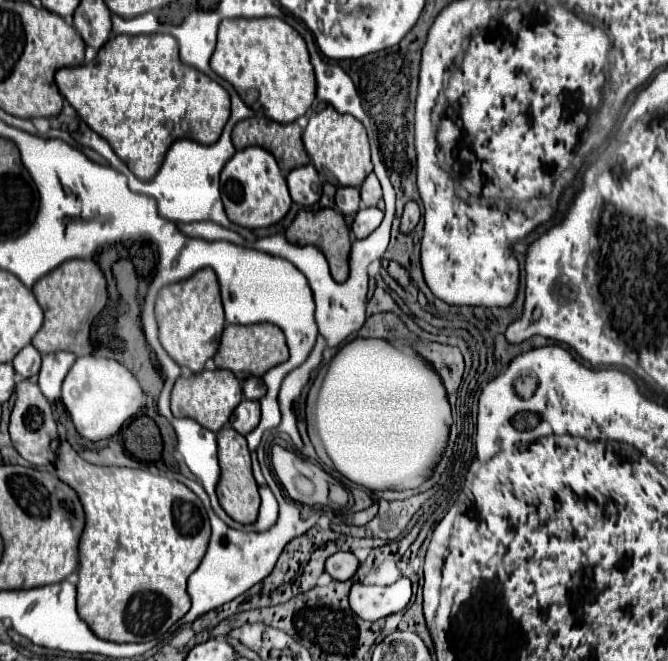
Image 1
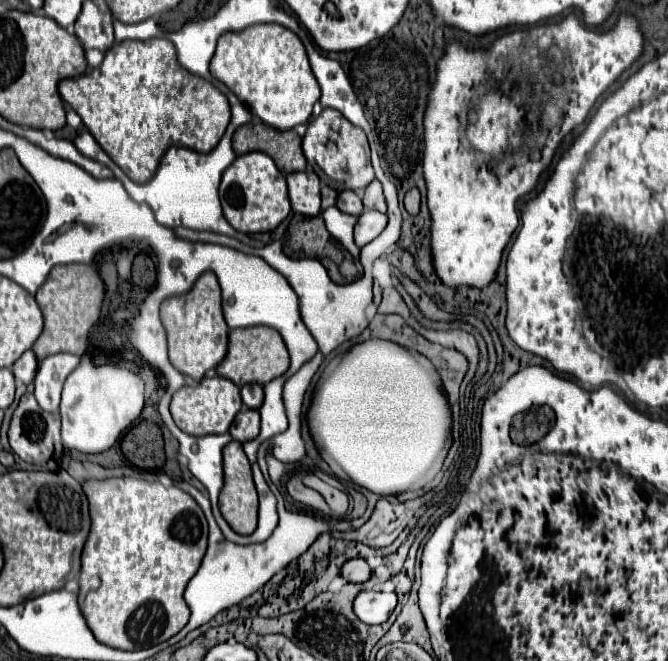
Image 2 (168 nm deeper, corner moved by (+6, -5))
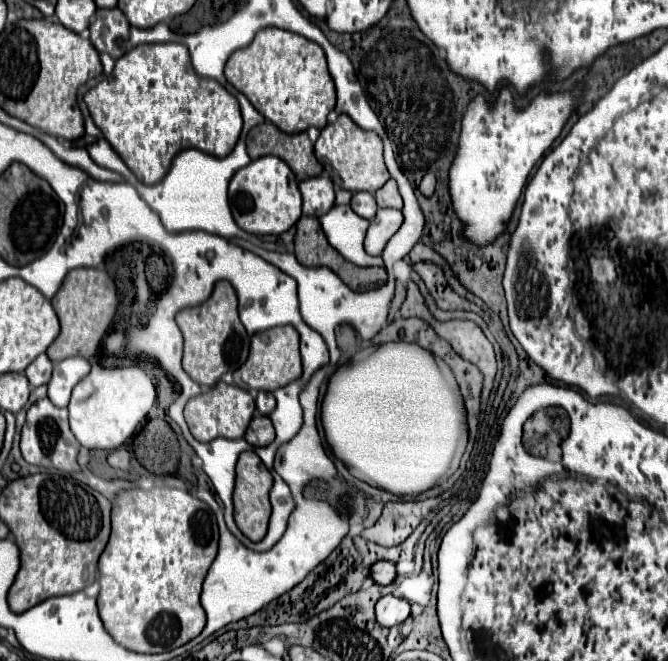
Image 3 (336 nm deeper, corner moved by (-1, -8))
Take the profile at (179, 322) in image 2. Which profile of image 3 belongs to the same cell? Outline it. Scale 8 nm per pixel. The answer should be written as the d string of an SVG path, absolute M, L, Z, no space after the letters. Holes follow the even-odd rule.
M221 280L217 282L211 298L201 306L181 310L177 314L177 324L185 338L185 354L183 354L183 370L201 386L215 386L219 378L229 370L235 372L241 368L249 356L251 336L239 320L237 312L237 294L235 288Z

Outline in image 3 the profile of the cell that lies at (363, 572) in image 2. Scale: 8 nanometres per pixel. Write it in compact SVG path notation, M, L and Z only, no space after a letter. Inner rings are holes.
M379 562L375 564L375 568L371 568L371 578L377 582L377 584L391 584L397 576L397 570L395 570L395 564L393 562Z

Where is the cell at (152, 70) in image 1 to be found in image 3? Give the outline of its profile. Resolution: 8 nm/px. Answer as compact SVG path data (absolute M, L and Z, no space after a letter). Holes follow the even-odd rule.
M177 42L135 46L115 62L111 76L91 88L83 100L97 128L143 184L159 182L167 174L171 160L181 150L197 148L211 156L227 156L241 134L241 112L235 96L219 86L217 80L197 76L189 60L187 46Z

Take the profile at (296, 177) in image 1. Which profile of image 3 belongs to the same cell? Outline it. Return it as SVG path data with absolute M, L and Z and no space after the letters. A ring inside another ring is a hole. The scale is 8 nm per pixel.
M315 176L307 178L299 184L299 190L303 194L303 214L305 216L323 216L327 214L335 204L335 190L329 176Z

